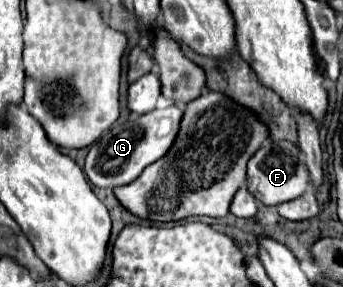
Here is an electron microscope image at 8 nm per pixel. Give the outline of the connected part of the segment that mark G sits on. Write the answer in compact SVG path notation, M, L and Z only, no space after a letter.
M169 105L165 109L153 109L145 115L133 117L123 125L115 125L103 133L99 141L91 145L91 151L85 159L85 175L95 187L121 187L131 183L141 175L141 171L161 159L169 147L173 147L173 139L177 139L179 123L183 109Z

